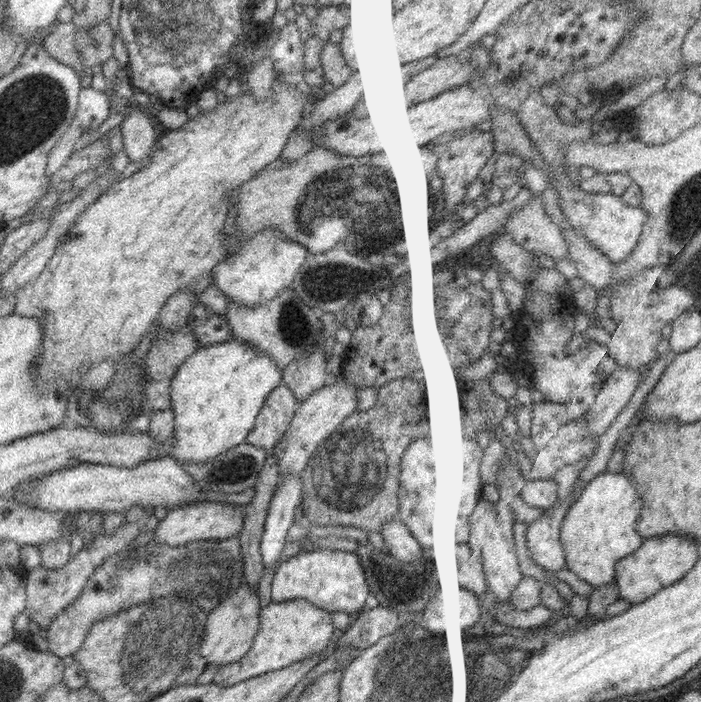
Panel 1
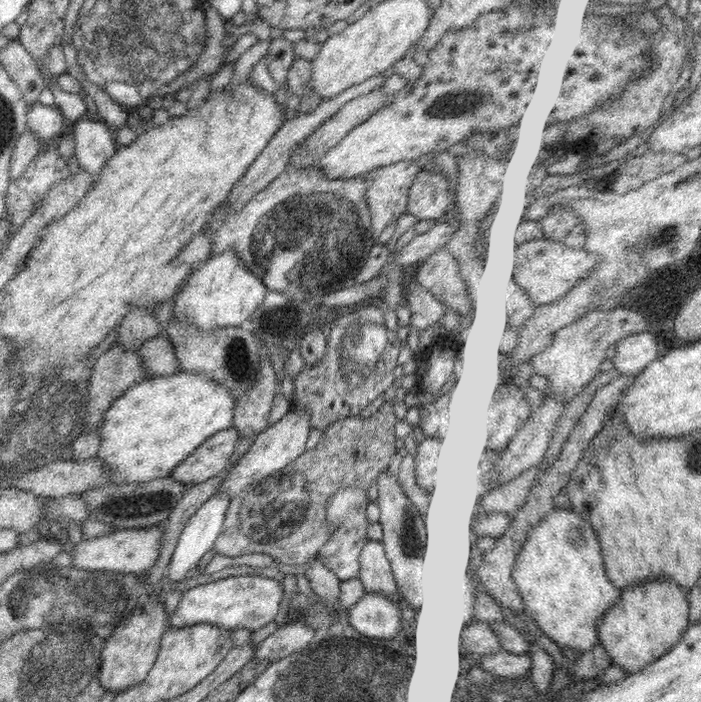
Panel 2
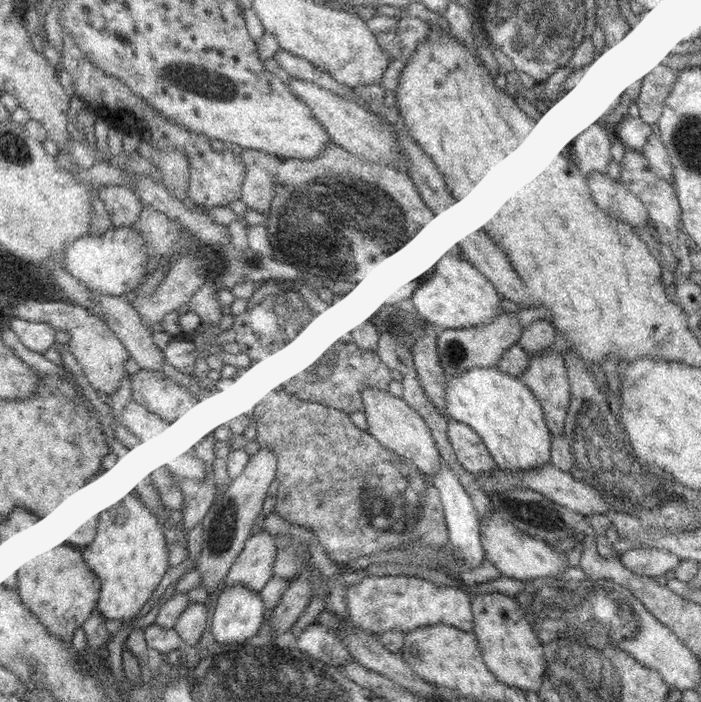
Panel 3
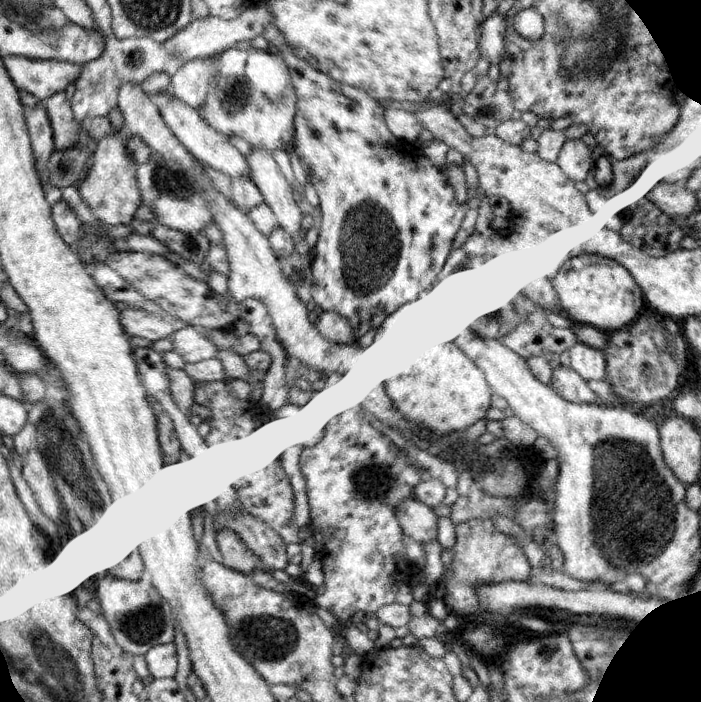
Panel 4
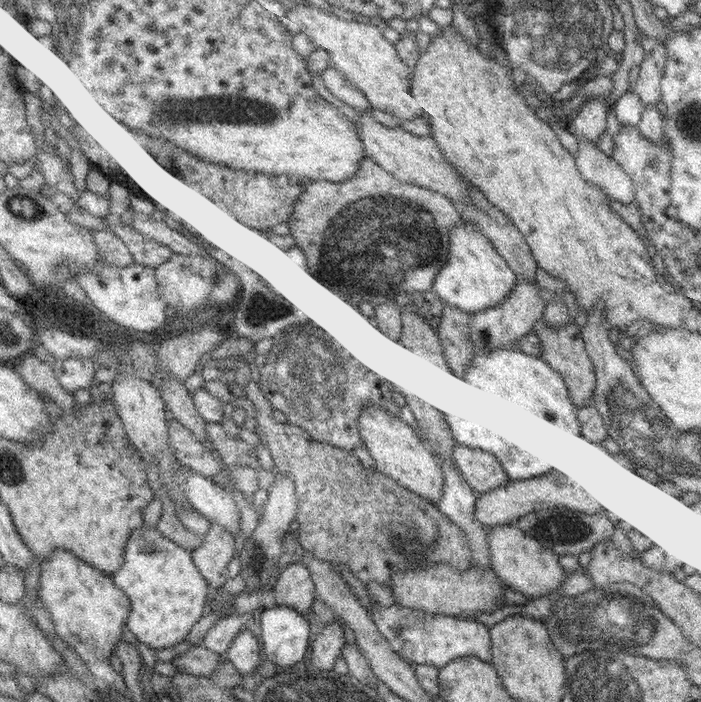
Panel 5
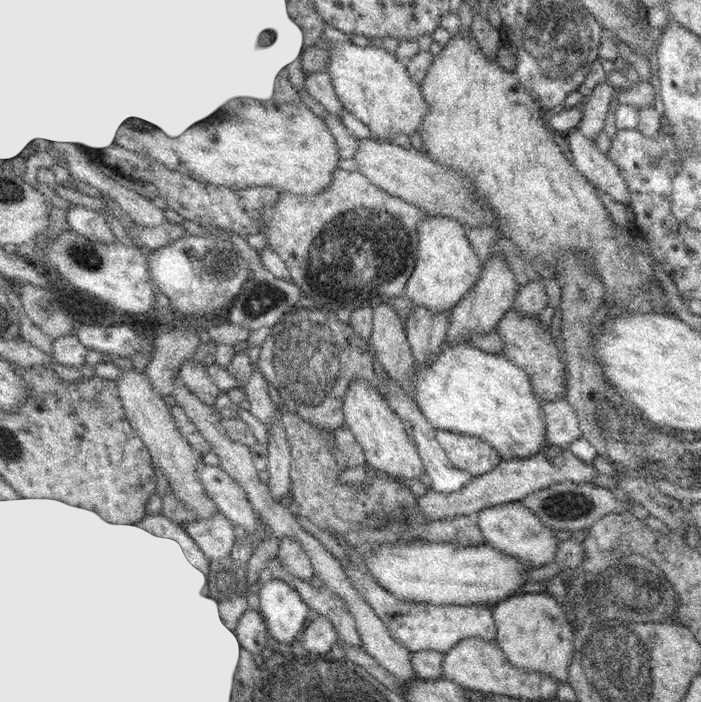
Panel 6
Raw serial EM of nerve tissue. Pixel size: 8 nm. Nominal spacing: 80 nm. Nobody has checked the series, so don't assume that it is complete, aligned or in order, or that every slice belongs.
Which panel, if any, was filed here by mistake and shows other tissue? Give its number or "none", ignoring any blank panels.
4

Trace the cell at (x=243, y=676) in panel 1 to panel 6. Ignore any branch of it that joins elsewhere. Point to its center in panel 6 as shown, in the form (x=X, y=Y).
(x=477, y=663)

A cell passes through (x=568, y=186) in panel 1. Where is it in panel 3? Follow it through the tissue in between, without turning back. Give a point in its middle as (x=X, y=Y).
(x=115, y=262)

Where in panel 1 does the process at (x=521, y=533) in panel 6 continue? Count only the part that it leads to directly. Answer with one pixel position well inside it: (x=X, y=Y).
(x=219, y=521)

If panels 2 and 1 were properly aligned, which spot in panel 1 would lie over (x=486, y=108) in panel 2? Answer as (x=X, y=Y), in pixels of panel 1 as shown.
(x=547, y=77)

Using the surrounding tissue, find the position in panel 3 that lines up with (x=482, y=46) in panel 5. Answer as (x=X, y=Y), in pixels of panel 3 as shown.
(x=475, y=33)

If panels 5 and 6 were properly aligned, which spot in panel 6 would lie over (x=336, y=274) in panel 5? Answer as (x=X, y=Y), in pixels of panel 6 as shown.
(x=319, y=284)

